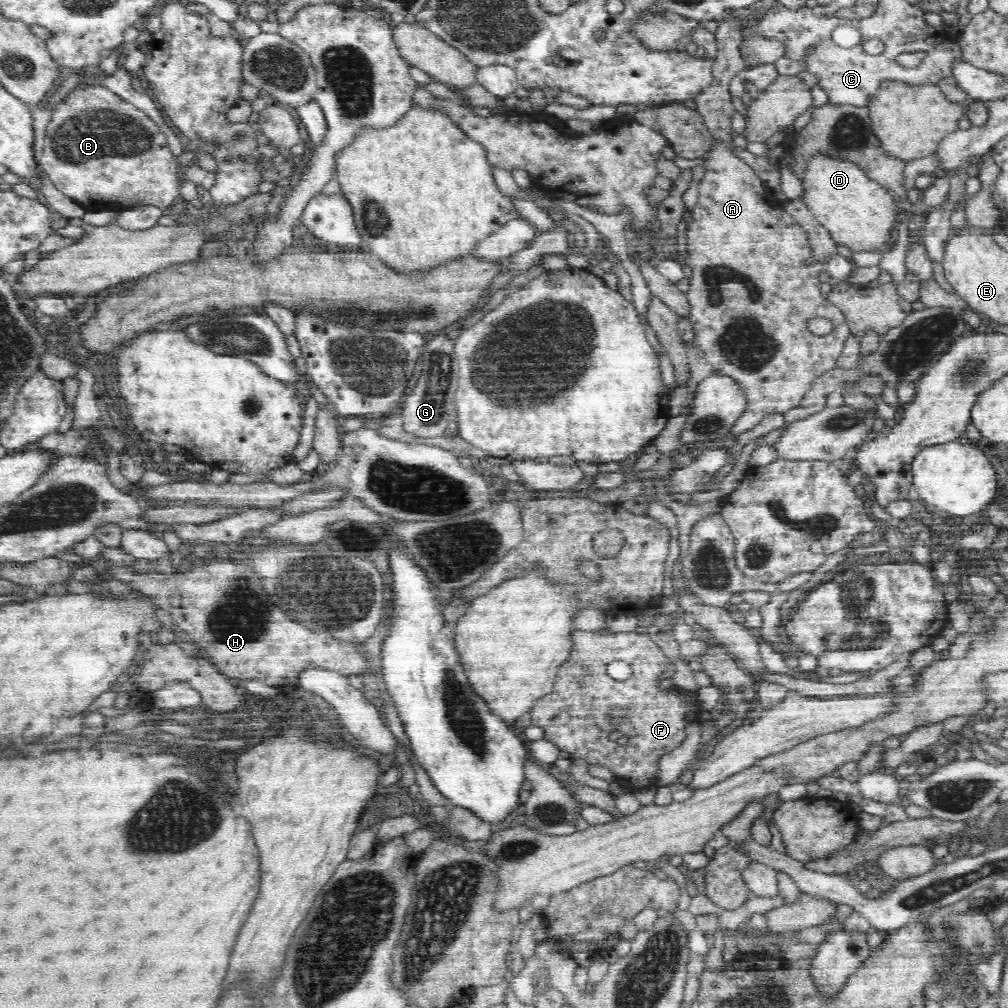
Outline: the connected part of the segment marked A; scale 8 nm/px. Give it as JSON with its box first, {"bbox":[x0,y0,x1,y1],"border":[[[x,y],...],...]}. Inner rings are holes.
{"bbox":[680,21,851,441],"border":[[[722,21],[719,23],[719,27],[715,33],[718,50],[716,51],[717,54],[714,66],[712,66],[714,82],[712,82],[712,86],[702,90],[702,92],[695,98],[696,110],[702,116],[704,124],[706,125],[707,130],[709,130],[709,134],[713,136],[714,144],[713,147],[710,148],[710,152],[708,152],[708,154],[699,161],[707,171],[698,186],[698,195],[700,195],[700,200],[697,200],[697,202],[700,202],[700,204],[696,203],[695,207],[691,210],[691,222],[688,224],[686,232],[686,256],[680,258],[680,260],[683,264],[688,264],[688,266],[692,268],[692,276],[690,278],[689,290],[687,292],[687,299],[691,306],[687,317],[690,319],[694,329],[694,341],[692,344],[702,349],[703,355],[713,367],[714,373],[728,376],[731,379],[736,380],[739,386],[742,387],[743,396],[746,398],[747,404],[743,408],[742,416],[734,422],[734,425],[732,425],[727,432],[727,436],[724,438],[724,441],[726,441],[730,438],[737,437],[739,434],[742,434],[751,428],[754,428],[754,426],[760,424],[760,421],[767,414],[788,412],[791,408],[796,408],[800,405],[802,398],[806,396],[806,392],[814,380],[816,380],[821,374],[824,374],[824,372],[836,367],[836,362],[838,358],[840,358],[842,350],[844,350],[844,342],[848,340],[848,336],[850,336],[851,332],[849,331],[849,326],[844,313],[837,306],[834,306],[827,297],[821,293],[819,274],[821,272],[826,272],[827,268],[825,267],[825,263],[812,259],[813,249],[810,246],[809,237],[807,236],[805,229],[797,223],[796,217],[793,217],[789,212],[786,212],[784,208],[778,208],[778,204],[774,204],[774,200],[766,200],[764,198],[765,196],[761,191],[764,184],[762,183],[761,178],[754,172],[754,169],[750,165],[746,164],[743,160],[740,160],[732,152],[731,148],[734,146],[733,138],[731,136],[732,127],[730,127],[730,118],[738,106],[734,105],[731,100],[732,96],[729,92],[729,83],[738,72],[742,71],[742,57],[738,56],[738,48],[744,39],[741,35],[741,30],[744,25],[742,25],[740,21],[733,23]],[[812,318],[829,318],[833,323],[833,331],[829,335],[821,337],[814,335],[807,328],[807,322],[808,320],[812,320]]]}

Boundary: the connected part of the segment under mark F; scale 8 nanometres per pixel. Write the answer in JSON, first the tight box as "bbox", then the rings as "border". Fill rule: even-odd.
{"bbox":[529,630,701,790],"border":[[[575,630],[571,636],[572,644],[570,656],[559,665],[558,676],[555,677],[553,690],[550,694],[538,699],[529,710],[530,724],[539,726],[544,730],[544,739],[556,745],[560,750],[568,752],[575,759],[584,760],[592,766],[600,766],[614,772],[622,786],[630,790],[652,786],[652,780],[658,772],[658,762],[663,754],[674,750],[685,739],[685,728],[690,723],[700,723],[698,720],[698,709],[701,710],[700,700],[698,702],[686,702],[686,694],[670,694],[666,690],[660,690],[656,686],[658,676],[664,674],[668,658],[650,635],[637,634],[634,632],[611,632],[600,630],[597,632],[583,632]],[[623,660],[632,665],[632,676],[624,682],[614,680],[606,674],[608,662]],[[616,708],[628,708],[626,716],[626,736],[630,738],[630,744],[618,746],[614,740],[610,740],[610,732],[616,730],[614,724],[610,724],[610,712]]]}

